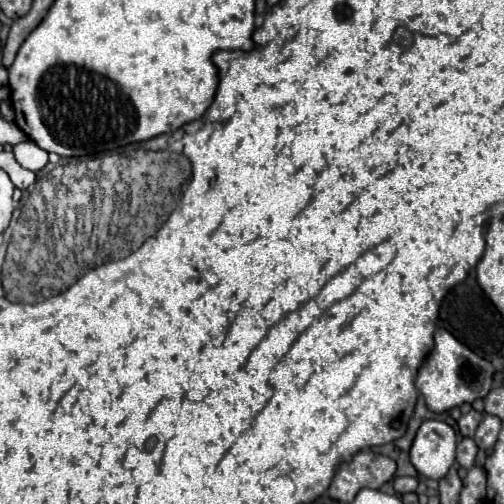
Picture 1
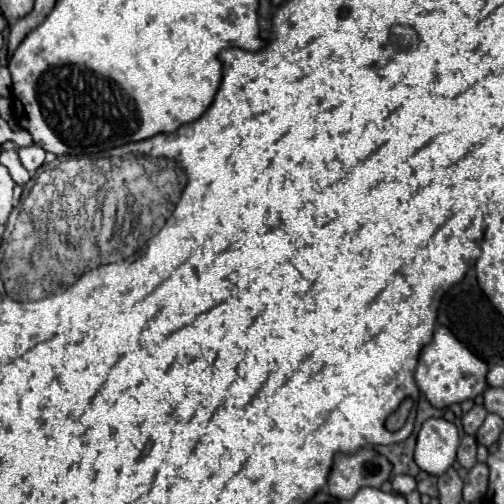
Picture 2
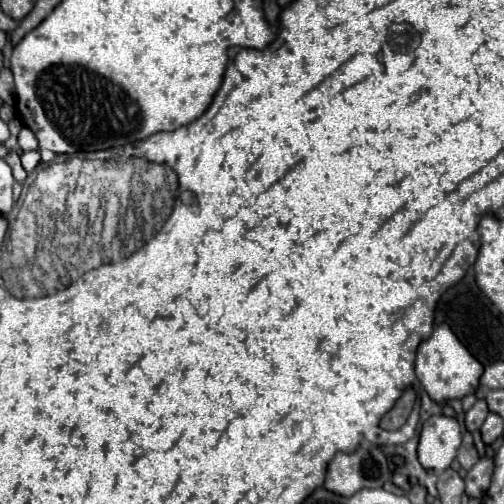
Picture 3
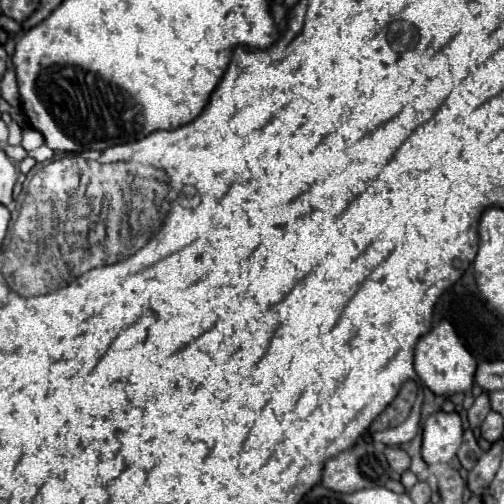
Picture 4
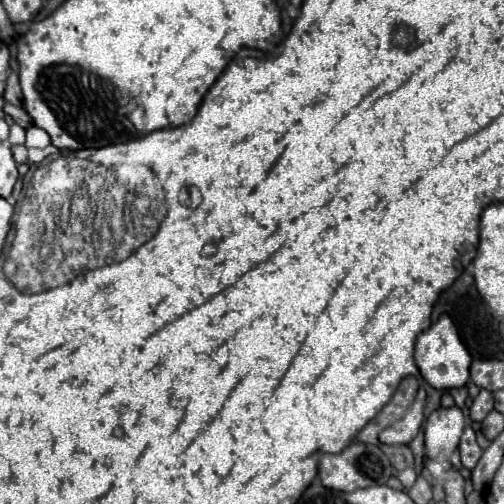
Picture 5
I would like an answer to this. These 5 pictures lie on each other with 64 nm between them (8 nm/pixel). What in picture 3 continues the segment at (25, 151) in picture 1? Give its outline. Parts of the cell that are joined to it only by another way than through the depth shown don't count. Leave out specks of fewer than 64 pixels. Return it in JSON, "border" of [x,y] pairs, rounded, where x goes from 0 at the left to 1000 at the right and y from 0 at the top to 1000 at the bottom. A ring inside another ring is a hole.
{"border":[[[75,298],[48,302],[48,306],[44,306],[44,333],[48,333],[52,341],[63,341],[75,325],[79,325],[79,306],[75,306]]]}

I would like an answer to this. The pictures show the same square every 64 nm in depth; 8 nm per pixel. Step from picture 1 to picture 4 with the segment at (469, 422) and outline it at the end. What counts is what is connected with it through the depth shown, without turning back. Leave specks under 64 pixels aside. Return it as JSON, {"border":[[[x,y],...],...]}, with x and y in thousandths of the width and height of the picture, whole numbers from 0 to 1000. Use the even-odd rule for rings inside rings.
{"border":[[[956,778],[956,782],[940,794],[937,810],[929,813],[929,833],[933,833],[933,845],[937,845],[937,849],[952,845],[952,841],[960,837],[964,821],[968,821],[972,813],[976,813],[976,810],[972,810],[972,790],[968,790],[968,778]]]}

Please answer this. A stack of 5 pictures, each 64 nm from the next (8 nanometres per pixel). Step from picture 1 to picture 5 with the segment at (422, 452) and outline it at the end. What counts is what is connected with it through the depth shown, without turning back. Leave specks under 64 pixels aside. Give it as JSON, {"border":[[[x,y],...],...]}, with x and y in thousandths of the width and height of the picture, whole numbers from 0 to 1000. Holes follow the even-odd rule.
{"border":[[[909,806],[861,813],[841,841],[845,905],[849,909],[893,905],[909,889],[917,853],[921,853],[921,821]]]}

